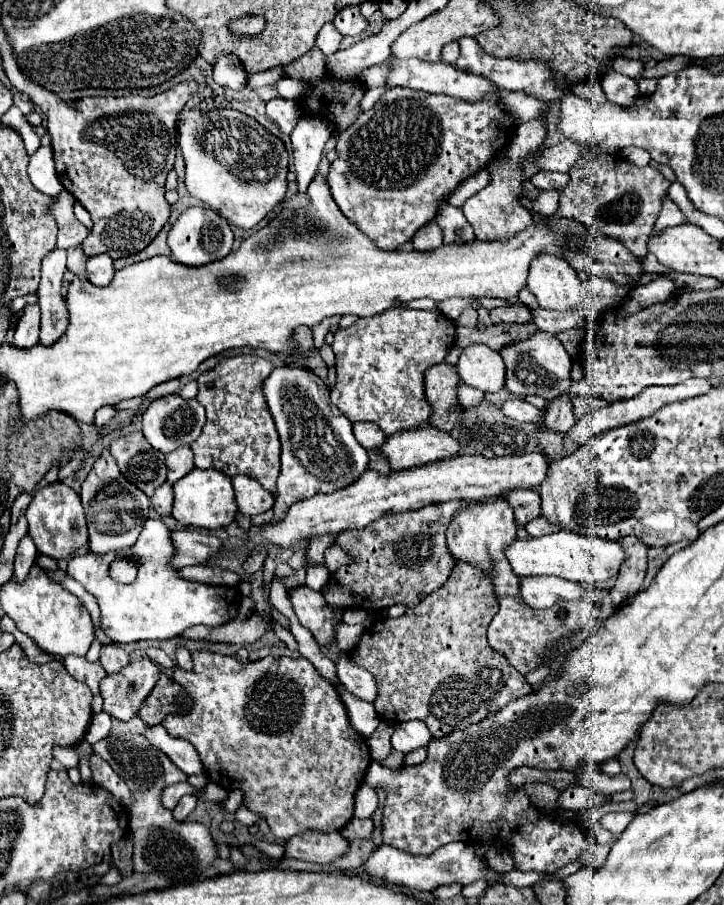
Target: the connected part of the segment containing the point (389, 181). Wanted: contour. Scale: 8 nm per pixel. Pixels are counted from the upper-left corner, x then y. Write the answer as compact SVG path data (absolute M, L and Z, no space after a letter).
M393 87L381 95L381 99L359 115L359 119L337 135L337 159L331 163L327 181L331 195L343 215L351 219L365 235L369 235L379 249L397 249L413 239L413 235L435 219L439 205L451 195L451 191L467 177L479 173L503 145L515 135L511 117L491 105L491 101L455 101L453 97L429 97L423 91Z

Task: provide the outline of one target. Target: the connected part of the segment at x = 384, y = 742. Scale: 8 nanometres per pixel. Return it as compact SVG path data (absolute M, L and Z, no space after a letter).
M381 721L379 727L373 731L373 735L367 737L373 761L381 763L391 753L391 733L393 733L393 727L387 721Z

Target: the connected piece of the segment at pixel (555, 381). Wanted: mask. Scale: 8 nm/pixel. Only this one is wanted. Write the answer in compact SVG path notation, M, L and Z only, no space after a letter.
M539 331L535 333L531 339L523 341L523 343L515 343L509 345L505 349L499 351L501 357L505 359L507 365L507 381L505 387L517 395L517 397L527 397L527 395L539 395L547 401L563 395L569 385L571 385L571 357L565 351L565 347L557 341L555 335Z

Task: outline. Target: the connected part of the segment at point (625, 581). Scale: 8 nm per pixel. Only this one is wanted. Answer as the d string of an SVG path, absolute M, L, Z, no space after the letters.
M623 537L621 547L627 553L627 561L623 565L623 569L617 575L617 581L611 589L611 597L617 605L625 603L627 599L631 599L643 585L643 577L647 571L647 545L643 541L639 541L637 537Z

